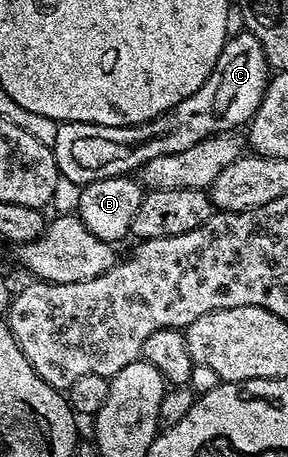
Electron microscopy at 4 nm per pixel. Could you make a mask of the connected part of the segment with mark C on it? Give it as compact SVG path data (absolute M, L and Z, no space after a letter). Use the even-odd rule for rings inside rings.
M241 30L239 34L230 35L226 40L215 66L209 77L183 102L179 102L171 110L167 110L154 120L146 124L139 124L131 128L116 128L115 126L99 126L87 122L65 122L60 125L57 137L51 140L53 157L57 163L58 173L65 176L76 186L84 186L91 182L99 182L116 176L127 176L136 173L147 162L151 162L160 156L167 154L179 154L183 150L191 150L204 140L210 140L212 136L224 136L236 133L236 128L244 129L253 119L253 115L259 110L259 106L265 97L265 91L269 88L271 69L267 62L267 54L255 38L255 34Z

